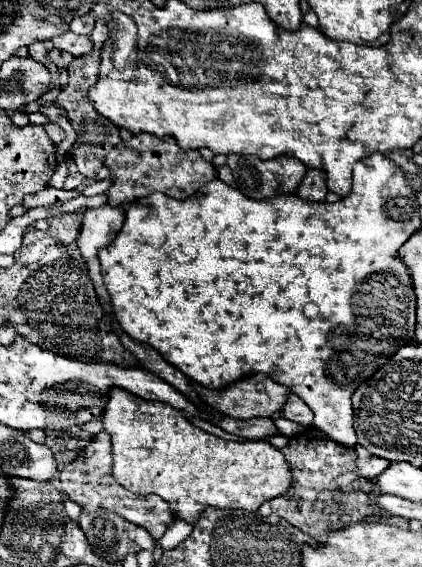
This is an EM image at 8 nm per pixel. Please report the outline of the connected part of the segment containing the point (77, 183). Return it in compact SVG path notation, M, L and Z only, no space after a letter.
M66 154L64 162L68 164L68 178L64 182L64 190L78 190L84 184L84 176L76 170L76 164L72 162L72 158Z

